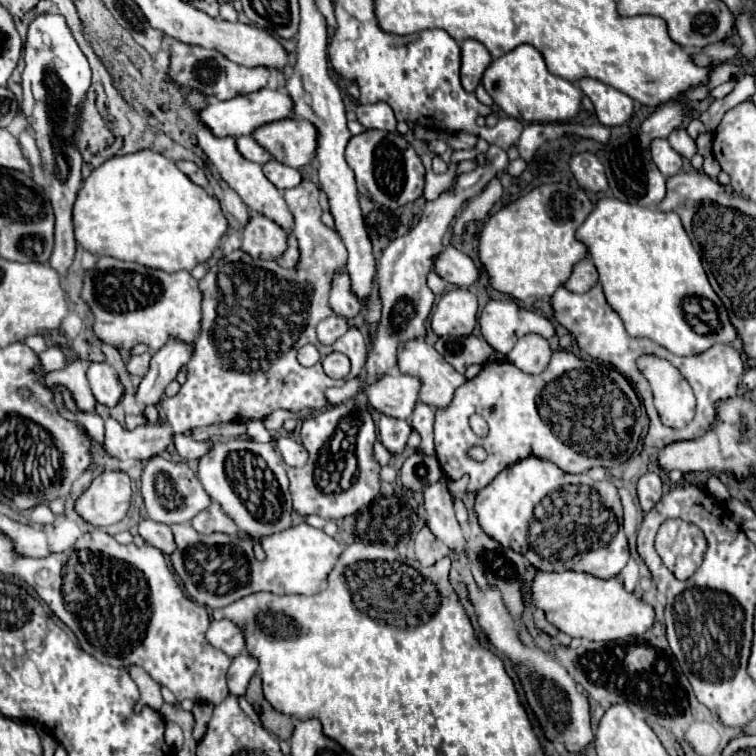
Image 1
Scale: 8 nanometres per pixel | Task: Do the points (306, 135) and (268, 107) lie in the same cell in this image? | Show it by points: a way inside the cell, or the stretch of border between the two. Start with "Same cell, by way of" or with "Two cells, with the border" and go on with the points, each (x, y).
Two cells, with the border (251, 135), (252, 131), (257, 130), (257, 128), (264, 125), (264, 123), (271, 123), (274, 121), (279, 121), (280, 119), (295, 116)

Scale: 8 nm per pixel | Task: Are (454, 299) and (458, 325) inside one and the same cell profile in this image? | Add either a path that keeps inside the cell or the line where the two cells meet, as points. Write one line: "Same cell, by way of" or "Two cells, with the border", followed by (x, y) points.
Same cell, by way of (457, 312)

